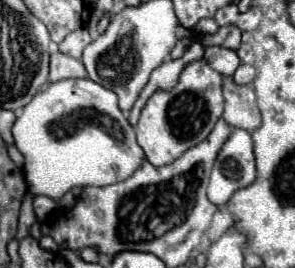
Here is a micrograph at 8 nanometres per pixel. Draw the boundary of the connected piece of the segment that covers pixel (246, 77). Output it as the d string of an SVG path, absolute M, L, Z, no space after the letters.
M239 65L237 71L233 73L233 81L237 81L237 85L249 85L255 79L255 67L253 65Z

